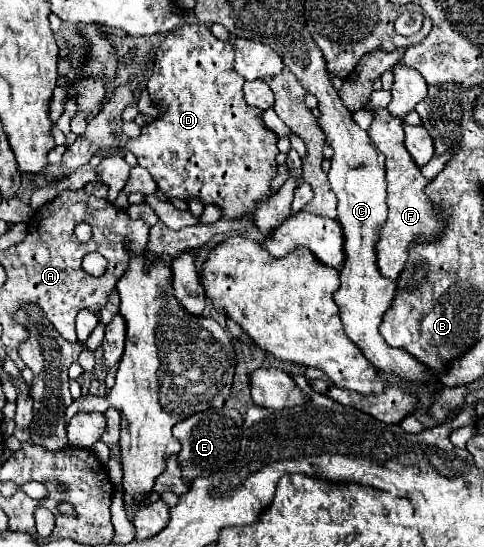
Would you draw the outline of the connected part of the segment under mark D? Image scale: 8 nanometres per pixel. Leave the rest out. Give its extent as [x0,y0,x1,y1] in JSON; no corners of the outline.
[126,25,278,219]

